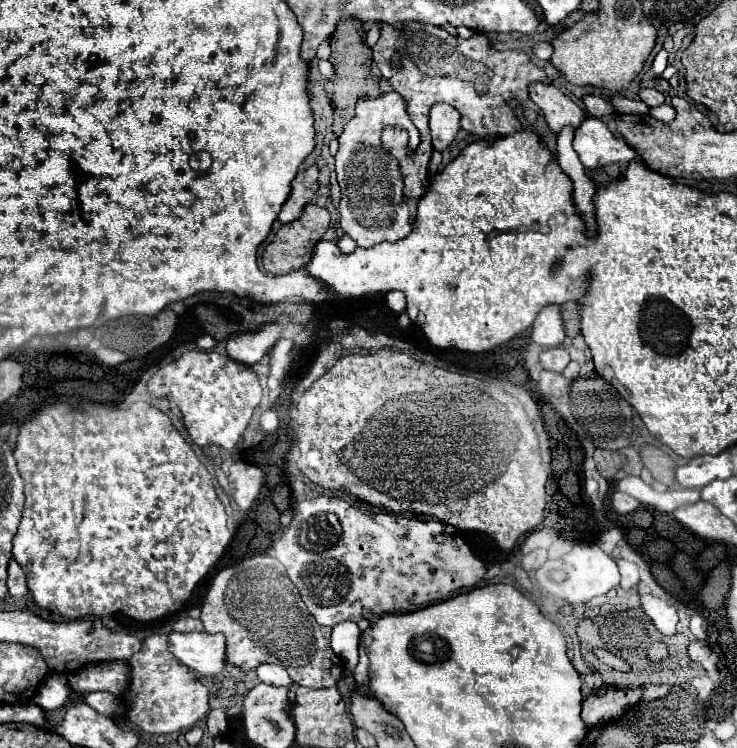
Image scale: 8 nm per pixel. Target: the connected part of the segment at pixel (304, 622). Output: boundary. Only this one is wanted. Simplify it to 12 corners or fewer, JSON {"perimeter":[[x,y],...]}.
{"perimeter":[[267,554],[221,570],[207,634],[243,672],[335,686],[345,662]]}

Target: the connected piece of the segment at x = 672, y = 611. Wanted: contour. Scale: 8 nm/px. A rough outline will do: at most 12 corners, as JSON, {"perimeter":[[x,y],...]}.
{"perimeter":[[653,594],[639,602],[659,632],[675,634],[677,608]]}

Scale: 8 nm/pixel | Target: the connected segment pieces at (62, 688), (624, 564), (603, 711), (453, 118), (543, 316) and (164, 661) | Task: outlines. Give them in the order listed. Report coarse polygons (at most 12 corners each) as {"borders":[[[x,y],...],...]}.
{"borders":[[[63,674],[41,682],[33,702],[45,710],[65,706],[71,692]],[[617,558],[621,570],[621,588],[629,590],[639,584],[637,566]],[[601,686],[583,702],[583,720],[597,726],[641,700],[641,688]],[[447,104],[431,108],[435,150],[445,150],[461,130],[459,112]],[[547,306],[533,322],[531,338],[539,346],[565,340],[559,306]],[[153,634],[129,658],[127,716],[145,732],[193,728],[209,690]]]}

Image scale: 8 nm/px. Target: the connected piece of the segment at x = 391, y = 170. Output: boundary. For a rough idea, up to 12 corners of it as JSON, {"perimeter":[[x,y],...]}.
{"perimeter":[[397,92],[363,96],[339,136],[339,226],[361,248],[411,232],[387,124]]}

